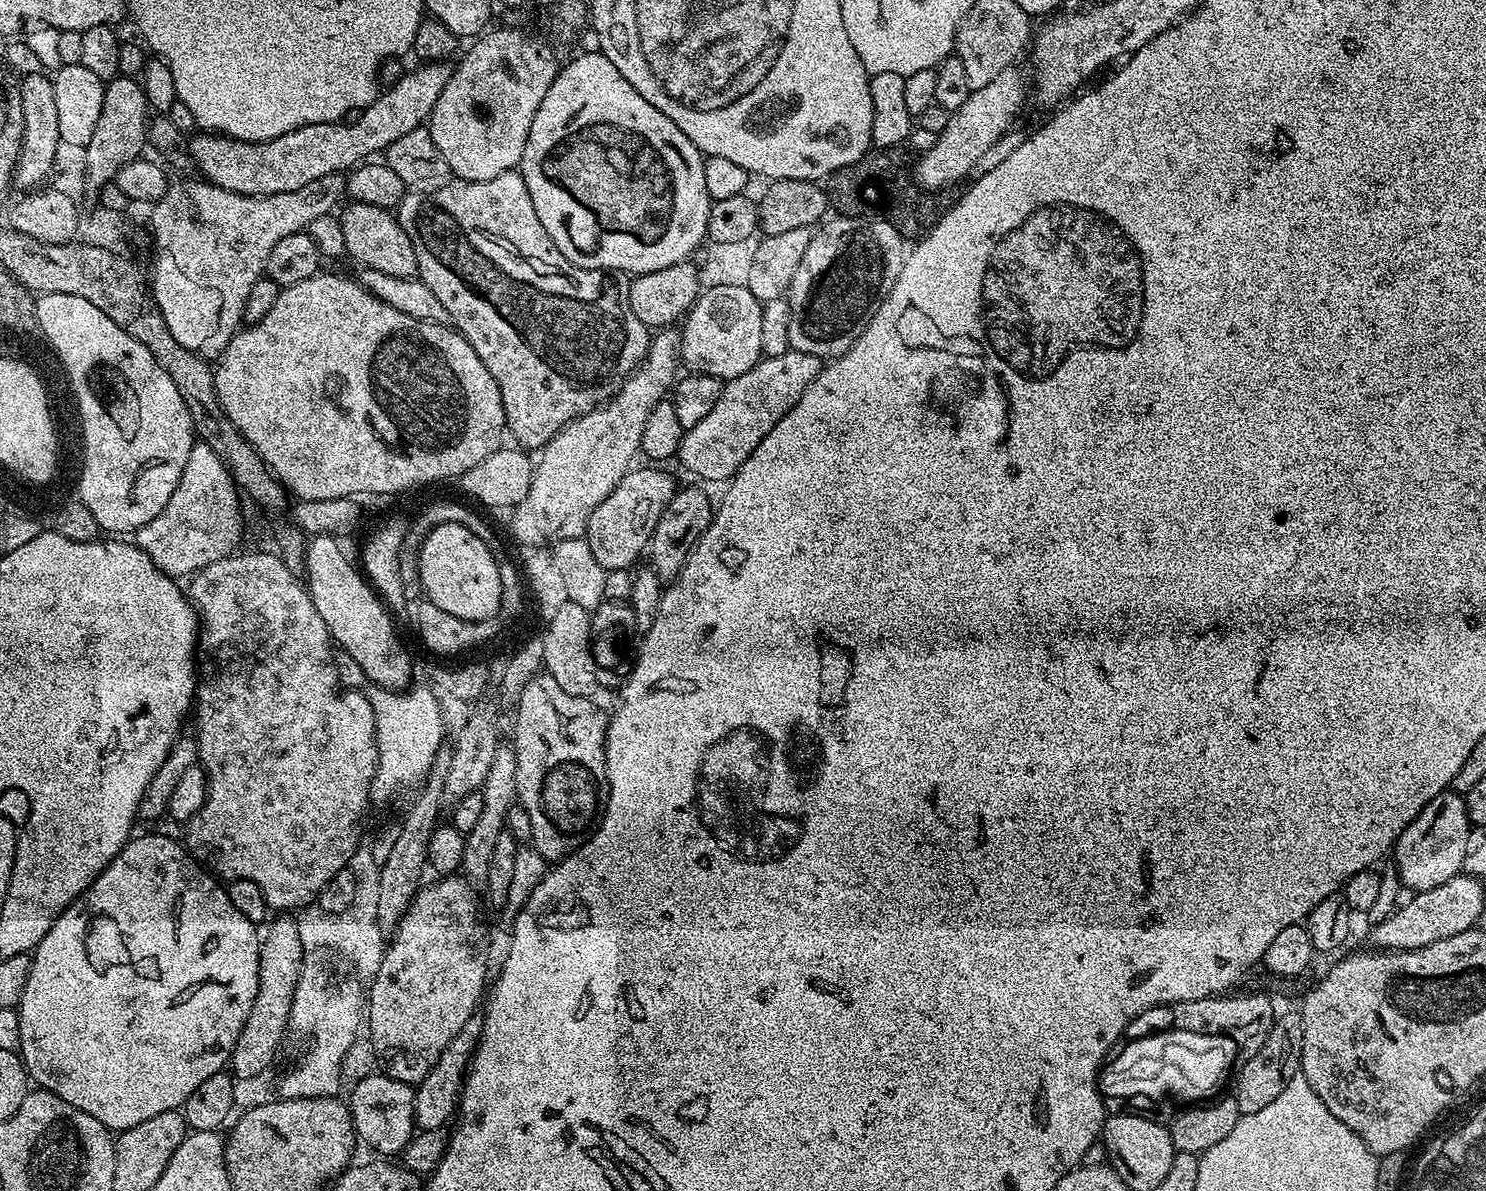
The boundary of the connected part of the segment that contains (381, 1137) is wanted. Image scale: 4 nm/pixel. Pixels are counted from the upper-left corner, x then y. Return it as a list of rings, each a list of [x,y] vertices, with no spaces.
[[[383,1074],[364,1076],[352,1088],[352,1100],[347,1101],[352,1111],[352,1124],[356,1135],[377,1152],[380,1158],[396,1158],[411,1142],[416,1128],[416,1111],[413,1110],[416,1093],[413,1085],[403,1084]]]

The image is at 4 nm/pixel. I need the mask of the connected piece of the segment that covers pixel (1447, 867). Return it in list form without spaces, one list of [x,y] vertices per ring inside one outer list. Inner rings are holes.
[[[1451,790],[1437,794],[1412,819],[1406,826],[1406,830],[1402,830],[1402,834],[1395,842],[1394,865],[1400,884],[1410,886],[1417,893],[1425,892],[1434,890],[1434,886],[1442,886],[1442,882],[1461,875],[1464,859],[1470,851],[1468,831],[1470,831],[1470,825],[1463,795]]]

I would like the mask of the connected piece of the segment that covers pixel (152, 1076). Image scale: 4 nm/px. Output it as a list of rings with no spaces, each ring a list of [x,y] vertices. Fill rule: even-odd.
[[[133,835],[125,844],[124,849],[100,871],[98,879],[89,886],[83,899],[75,900],[61,916],[56,919],[54,926],[42,938],[42,942],[36,945],[31,953],[32,965],[30,966],[30,978],[26,978],[26,990],[22,994],[22,1002],[19,1006],[20,1014],[20,1047],[18,1049],[20,1059],[28,1070],[31,1083],[41,1088],[47,1088],[49,1092],[56,1092],[66,1102],[70,1102],[78,1110],[98,1118],[109,1130],[123,1130],[130,1126],[138,1126],[138,1122],[146,1122],[146,1118],[154,1118],[154,1114],[171,1112],[179,1109],[194,1094],[194,1089],[210,1074],[225,1071],[226,1065],[231,1061],[234,1042],[238,1042],[238,1034],[242,1034],[242,1026],[246,1022],[246,1014],[250,1014],[250,1006],[254,1006],[254,994],[258,994],[258,966],[260,965],[260,942],[262,936],[257,925],[252,924],[242,914],[238,914],[234,902],[230,902],[227,887],[213,873],[205,870],[194,857],[188,854],[188,849],[183,843],[171,840],[168,836],[139,836]]]

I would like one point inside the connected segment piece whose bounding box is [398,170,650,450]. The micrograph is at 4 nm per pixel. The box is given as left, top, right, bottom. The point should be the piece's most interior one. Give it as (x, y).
(559, 339)

